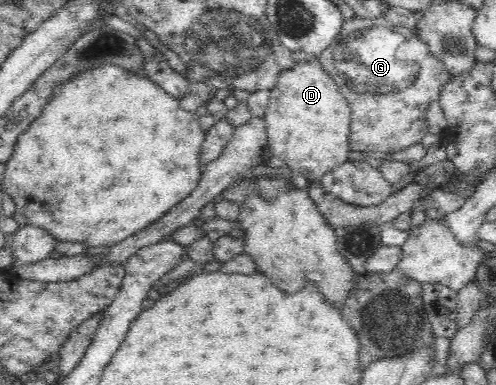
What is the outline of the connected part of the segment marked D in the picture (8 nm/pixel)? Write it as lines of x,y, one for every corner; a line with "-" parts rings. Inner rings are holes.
318,58
306,63
297,63
292,70
280,74
276,86
270,92
270,102
263,119
266,121
268,148
271,154
294,172
304,176
308,182
320,181
320,178
332,172
334,168
348,162
351,151
351,108
347,98
340,96
335,79
322,68

